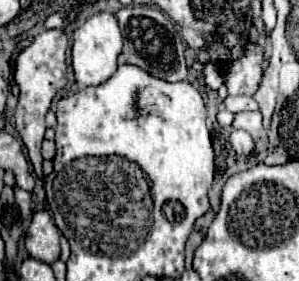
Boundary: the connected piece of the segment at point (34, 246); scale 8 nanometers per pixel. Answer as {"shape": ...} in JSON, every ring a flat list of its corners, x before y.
{"shape":[[37,210,33,214,25,248,33,258,45,264,53,264,55,260,59,260,59,230,47,210]]}

